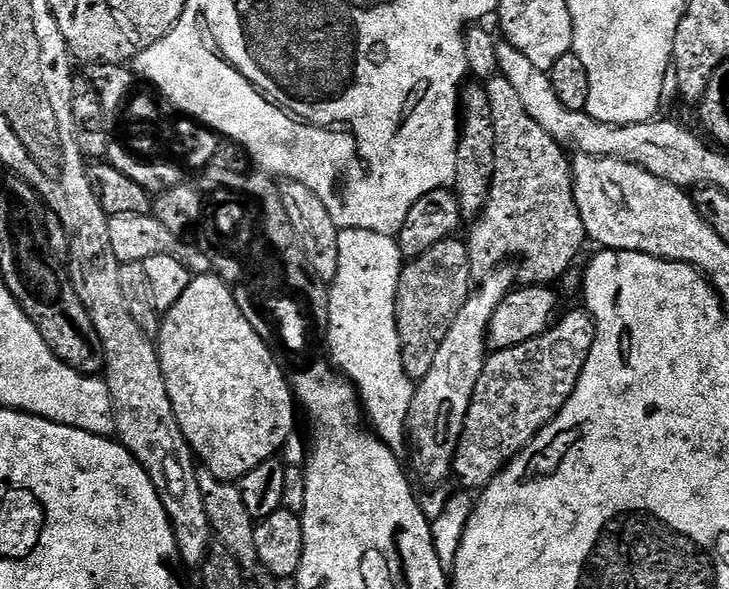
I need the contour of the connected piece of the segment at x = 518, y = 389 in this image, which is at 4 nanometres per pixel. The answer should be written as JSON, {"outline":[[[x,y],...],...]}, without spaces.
{"outline":[[[586,310],[568,312],[559,317],[552,327],[538,338],[522,346],[510,346],[501,352],[492,352],[484,361],[482,378],[474,386],[474,398],[466,414],[464,433],[456,451],[455,479],[460,479],[465,489],[483,490],[495,480],[506,465],[529,444],[538,433],[560,413],[562,406],[574,394],[578,378],[590,358],[590,350],[596,341],[596,322]]]}

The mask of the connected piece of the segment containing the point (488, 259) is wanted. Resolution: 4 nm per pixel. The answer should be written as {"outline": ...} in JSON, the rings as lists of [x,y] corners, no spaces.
{"outline":[[[497,74],[487,81],[486,87],[494,113],[494,186],[484,212],[471,225],[472,233],[466,236],[472,275],[476,278],[489,276],[497,268],[512,262],[515,256],[520,256],[518,276],[525,285],[555,285],[555,280],[567,274],[580,247],[586,244],[582,214],[574,196],[569,153],[558,141],[550,138],[550,134],[546,134],[530,114],[526,114],[526,106],[522,106],[518,90],[510,86],[506,77]]]}

